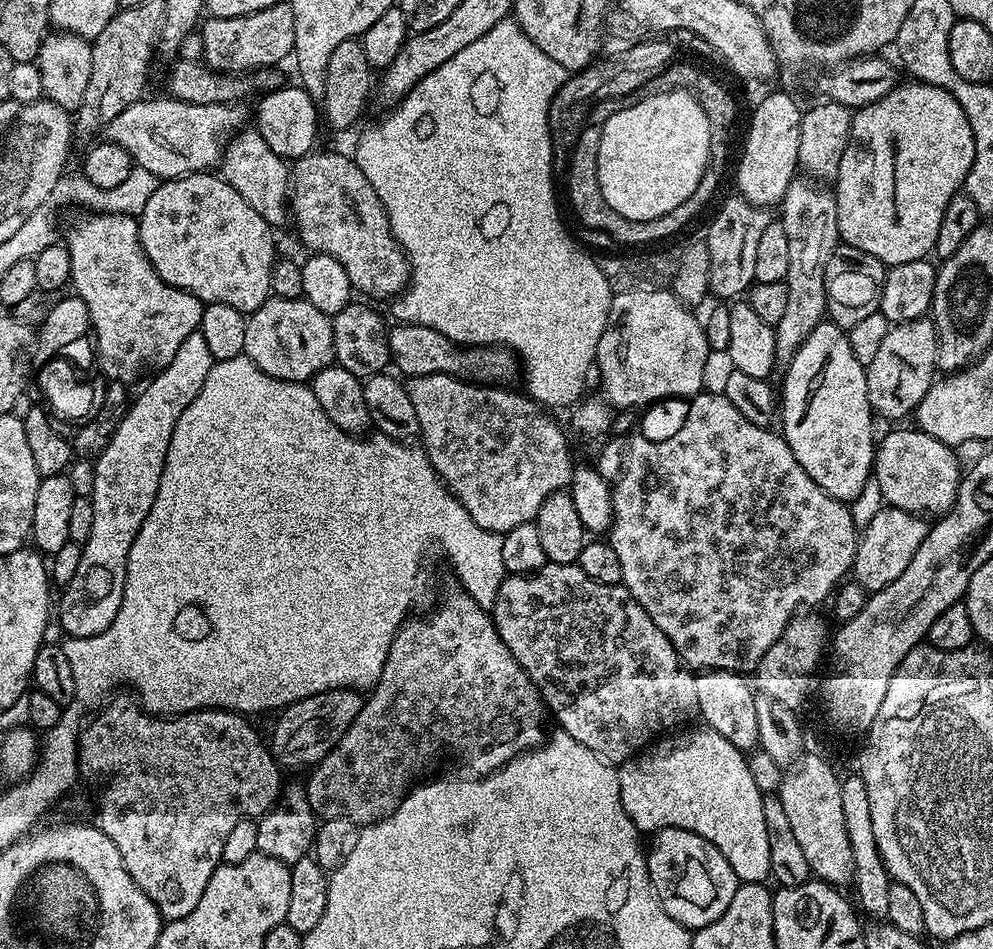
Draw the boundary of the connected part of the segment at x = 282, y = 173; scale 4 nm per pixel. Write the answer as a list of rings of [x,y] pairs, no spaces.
[[[249,130],[249,132],[237,131],[231,137],[232,141],[227,141],[222,152],[222,159],[218,165],[219,175],[227,184],[234,186],[258,214],[273,226],[288,224],[290,220],[290,164],[284,157],[274,154],[270,146],[260,137],[259,132]]]

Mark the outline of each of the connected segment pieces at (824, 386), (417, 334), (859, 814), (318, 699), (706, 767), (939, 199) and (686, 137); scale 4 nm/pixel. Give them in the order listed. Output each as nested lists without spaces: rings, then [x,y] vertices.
[[[822,322],[810,332],[810,338],[798,346],[794,358],[786,365],[784,396],[782,392],[782,435],[790,446],[794,458],[822,486],[826,494],[836,500],[851,502],[862,493],[863,487],[874,472],[874,443],[870,438],[870,420],[873,414],[866,390],[868,377],[865,365],[854,358],[845,329],[839,323]]]
[[[393,323],[388,328],[388,345],[392,355],[391,363],[396,364],[395,371],[401,377],[425,376],[426,374],[446,374],[457,376],[474,384],[489,386],[515,385],[517,376],[521,375],[522,364],[515,352],[503,346],[461,346],[446,334],[438,334],[430,326],[421,324]]]
[[[859,774],[844,776],[841,781],[842,790],[842,812],[846,819],[846,830],[850,839],[850,846],[854,855],[855,874],[853,876],[853,889],[856,888],[858,898],[857,905],[863,915],[870,916],[876,922],[887,919],[890,906],[890,884],[891,876],[884,864],[877,846],[877,839],[874,836],[874,826],[870,817],[870,798],[867,797],[866,784]]]
[[[335,688],[326,690],[322,694],[310,694],[310,698],[302,698],[298,702],[289,704],[279,713],[276,725],[272,728],[270,751],[276,757],[276,763],[281,769],[305,768],[311,769],[320,763],[334,746],[350,730],[354,718],[362,710],[365,697],[354,688]]]
[[[689,727],[687,730],[665,735],[619,765],[618,790],[622,794],[622,806],[641,833],[655,834],[663,828],[690,830],[706,838],[706,842],[710,842],[719,850],[722,858],[730,862],[737,881],[745,884],[767,881],[772,872],[770,845],[763,813],[765,793],[760,792],[758,786],[754,786],[748,756],[739,752],[734,742],[726,742],[726,738],[722,738],[722,734],[718,734],[712,728],[699,727]]]
[[[897,83],[876,102],[855,109],[846,154],[842,154],[842,166],[834,181],[841,241],[874,254],[886,266],[923,260],[935,249],[942,214],[946,214],[950,198],[963,189],[974,162],[974,134],[962,106],[938,86],[908,83],[912,84]]]
[[[652,92],[645,100],[640,100],[637,104],[628,104],[625,108],[610,113],[605,120],[602,120],[600,133],[602,142],[598,142],[598,186],[602,190],[602,198],[606,198],[610,210],[622,214],[622,218],[653,220],[662,214],[670,214],[670,210],[674,210],[674,206],[682,206],[682,202],[686,202],[686,198],[690,198],[690,194],[694,194],[698,182],[704,178],[704,168],[708,164],[708,151],[712,145],[712,131],[702,106],[698,106],[698,102],[688,92]]]

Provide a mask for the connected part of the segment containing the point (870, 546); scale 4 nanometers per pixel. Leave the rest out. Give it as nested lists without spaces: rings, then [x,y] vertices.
[[[880,508],[857,539],[856,557],[851,570],[855,583],[861,584],[869,594],[880,592],[886,586],[890,586],[890,582],[894,582],[894,578],[898,578],[898,574],[902,574],[902,570],[910,566],[910,558],[918,554],[918,546],[922,546],[930,527],[929,521],[924,520],[927,519],[923,515],[901,508]]]

